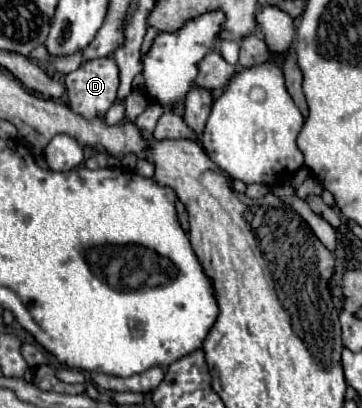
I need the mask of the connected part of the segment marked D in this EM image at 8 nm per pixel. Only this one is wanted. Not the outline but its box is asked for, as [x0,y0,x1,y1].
[65,57,119,119]

